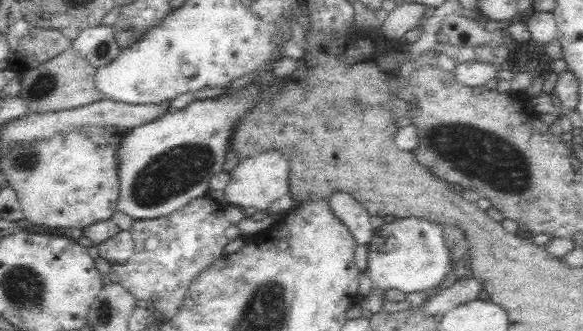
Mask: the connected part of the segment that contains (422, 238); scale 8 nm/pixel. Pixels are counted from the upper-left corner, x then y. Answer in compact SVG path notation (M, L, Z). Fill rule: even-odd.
M396 217L393 221L386 221L381 228L375 229L373 240L366 245L369 249L367 274L372 280L373 286L383 291L390 288L399 289L408 297L415 292L427 292L443 283L456 267L452 250L445 243L441 225L437 222L431 222L431 220L423 220L421 217Z

